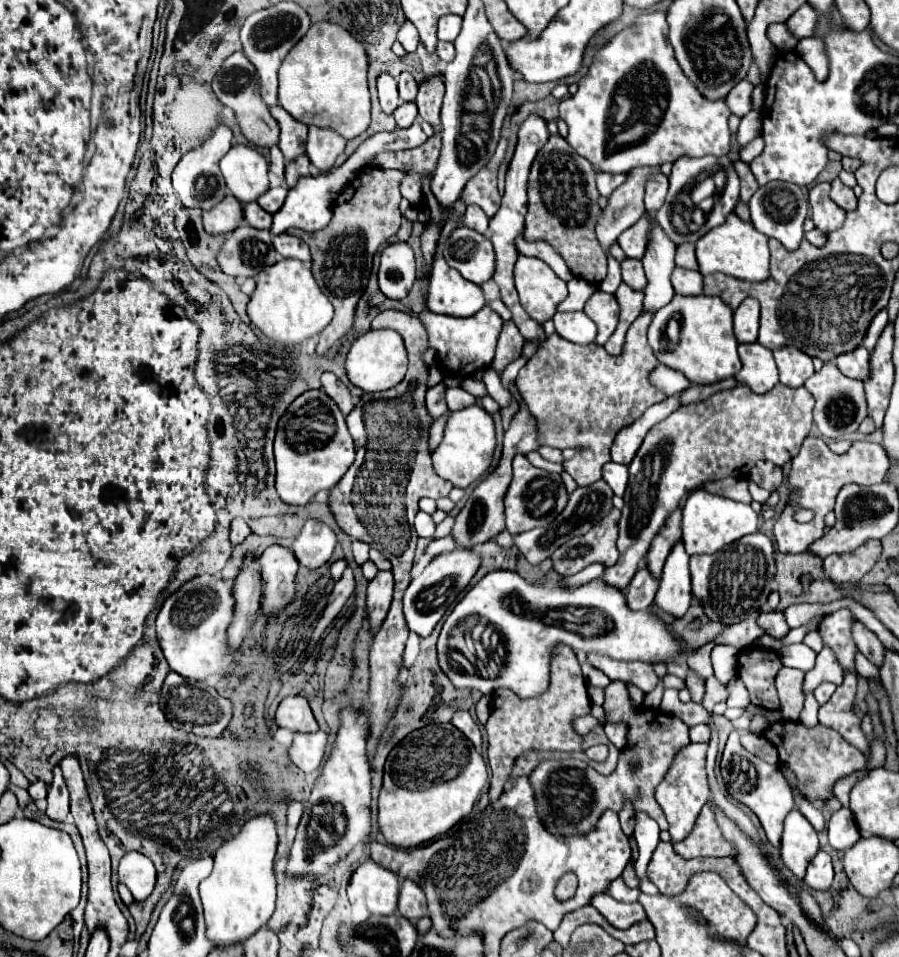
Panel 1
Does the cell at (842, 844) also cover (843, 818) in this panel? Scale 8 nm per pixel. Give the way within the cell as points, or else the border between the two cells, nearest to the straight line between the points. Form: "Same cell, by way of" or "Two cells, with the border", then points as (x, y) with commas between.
Same cell, by way of (839, 831)

